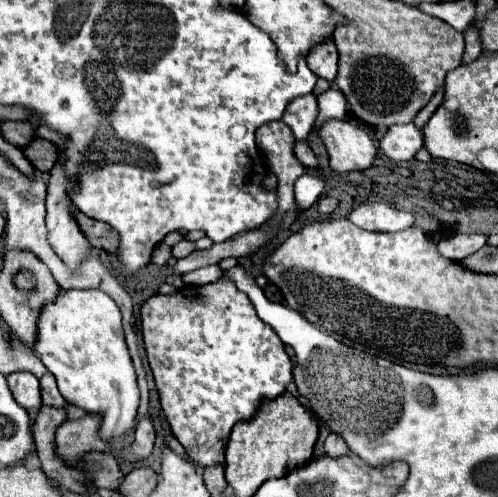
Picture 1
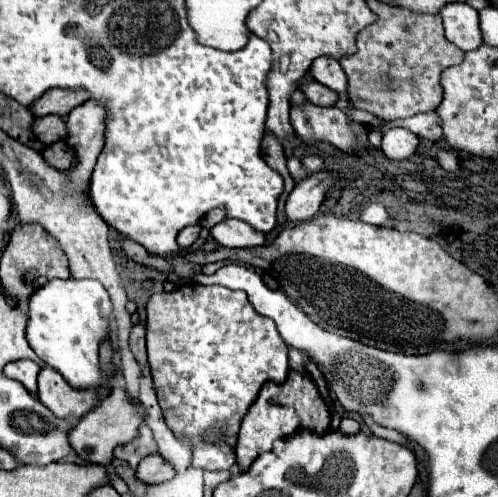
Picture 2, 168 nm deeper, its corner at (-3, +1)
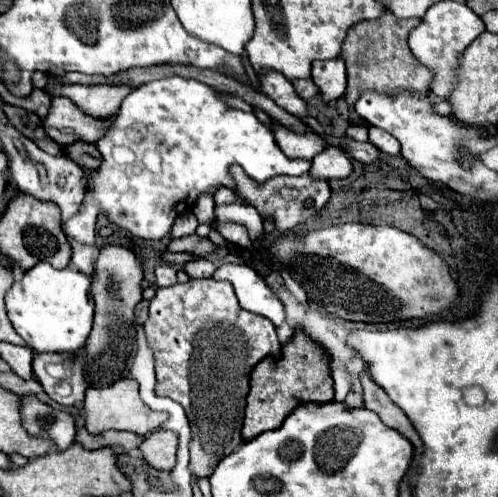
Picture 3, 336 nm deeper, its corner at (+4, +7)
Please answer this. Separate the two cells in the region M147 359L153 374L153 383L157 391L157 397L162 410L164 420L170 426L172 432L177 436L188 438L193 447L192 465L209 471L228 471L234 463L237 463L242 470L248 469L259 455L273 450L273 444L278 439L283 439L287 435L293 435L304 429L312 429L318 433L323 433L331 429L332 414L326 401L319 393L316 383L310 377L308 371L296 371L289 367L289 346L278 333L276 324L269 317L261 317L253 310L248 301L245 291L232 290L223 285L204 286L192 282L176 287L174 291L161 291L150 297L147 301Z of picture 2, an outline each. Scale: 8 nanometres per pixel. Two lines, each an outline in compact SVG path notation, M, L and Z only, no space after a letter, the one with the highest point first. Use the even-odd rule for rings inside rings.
M192 282L182 284L174 291L163 290L147 302L147 359L164 420L175 435L191 442L194 468L228 471L237 463L236 446L241 422L264 383L283 383L290 372L289 346L272 319L261 317L253 310L245 291Z
M290 369L283 383L266 382L241 422L236 457L242 470L248 469L259 455L273 450L278 439L304 429L323 433L331 429L332 414L308 371Z

